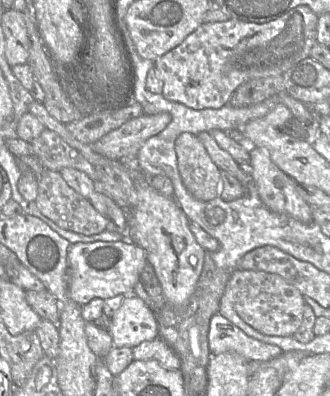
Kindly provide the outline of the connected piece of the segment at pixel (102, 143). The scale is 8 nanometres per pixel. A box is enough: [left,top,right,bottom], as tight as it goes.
[92,112,170,159]

